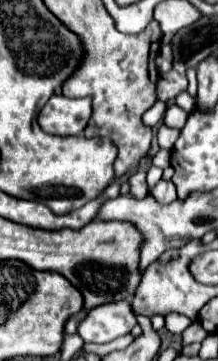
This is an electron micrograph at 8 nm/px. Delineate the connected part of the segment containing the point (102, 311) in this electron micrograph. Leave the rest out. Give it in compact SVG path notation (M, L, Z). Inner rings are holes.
M118 300L100 304L90 310L78 324L78 334L82 340L94 344L112 342L116 336L128 334L136 326L136 316L132 312L130 302Z

